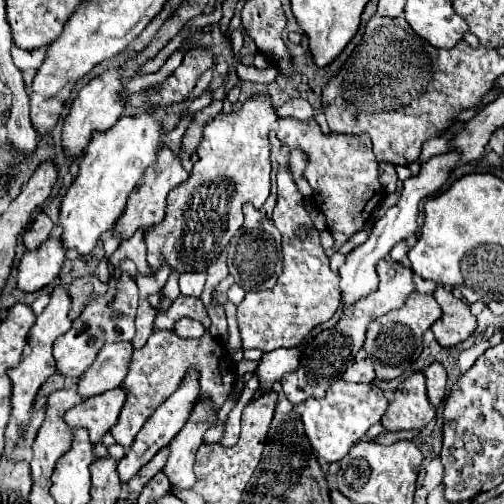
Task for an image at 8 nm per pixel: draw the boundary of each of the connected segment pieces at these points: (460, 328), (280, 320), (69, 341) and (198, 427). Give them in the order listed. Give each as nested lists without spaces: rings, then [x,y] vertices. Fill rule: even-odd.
[[[437,287],[433,293],[443,315],[431,325],[435,339],[441,347],[453,347],[465,341],[475,331],[475,317],[469,311],[469,305],[457,299],[449,289]]]
[[[281,165],[277,173],[277,205],[273,211],[273,225],[281,231],[283,237],[283,273],[277,279],[277,285],[273,289],[247,293],[243,303],[237,307],[237,323],[243,339],[243,349],[261,349],[261,351],[273,351],[279,347],[297,347],[301,341],[321,323],[329,321],[337,307],[339,307],[339,275],[329,269],[329,257],[325,255],[319,231],[313,227],[309,213],[303,207],[303,195],[299,193],[293,173],[289,165]]]
[[[129,275],[111,279],[103,297],[95,297],[73,321],[73,327],[53,343],[53,357],[57,361],[57,373],[63,377],[83,375],[105,343],[131,341],[135,337],[135,311],[137,311],[137,285]]]
[[[201,397],[195,403],[185,427],[171,441],[169,461],[163,471],[169,477],[173,487],[195,485],[195,473],[193,473],[195,453],[203,443],[205,431],[217,423],[217,417],[219,417],[219,411],[213,407],[213,401],[209,397]]]

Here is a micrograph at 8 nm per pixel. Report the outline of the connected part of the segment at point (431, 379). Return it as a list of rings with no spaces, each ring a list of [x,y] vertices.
[[[431,363],[425,371],[427,377],[427,395],[433,407],[439,407],[445,399],[445,385],[447,385],[447,373],[441,363]]]

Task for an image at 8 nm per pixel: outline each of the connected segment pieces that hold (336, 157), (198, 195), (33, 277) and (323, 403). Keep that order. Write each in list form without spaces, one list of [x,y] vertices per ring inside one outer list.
[[[293,117],[279,119],[277,137],[281,143],[303,149],[309,155],[309,165],[305,171],[305,179],[313,187],[313,201],[319,211],[327,217],[327,229],[331,231],[335,245],[339,251],[357,231],[361,231],[371,217],[373,209],[385,195],[383,185],[379,183],[379,163],[371,149],[369,135],[323,135],[317,121],[299,121]]]
[[[267,95],[245,101],[237,113],[219,113],[203,129],[199,143],[199,161],[193,165],[193,175],[167,195],[165,219],[145,231],[147,261],[155,273],[163,263],[173,271],[207,271],[227,247],[229,239],[243,227],[243,205],[249,201],[261,207],[269,197],[269,129],[277,121]]]
[[[49,237],[35,251],[25,251],[17,265],[17,285],[21,291],[39,291],[61,271],[65,249],[61,237]]]
[[[337,381],[329,387],[323,399],[307,399],[301,421],[305,427],[305,435],[317,453],[317,459],[323,463],[341,461],[353,443],[357,443],[371,425],[381,421],[383,413],[387,411],[387,397],[375,383],[343,383]]]

